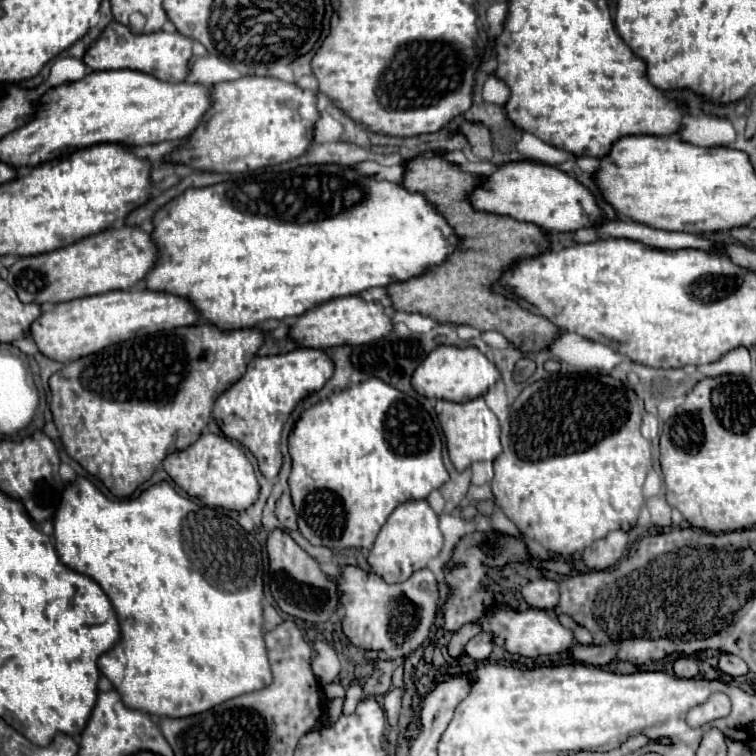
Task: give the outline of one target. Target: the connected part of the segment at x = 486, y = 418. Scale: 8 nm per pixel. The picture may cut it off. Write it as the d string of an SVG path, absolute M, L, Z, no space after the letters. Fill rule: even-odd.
M476 397L466 403L452 403L452 401L438 401L436 403L436 415L440 421L440 427L446 437L446 447L450 461L458 471L468 469L476 461L494 461L500 447L500 425L496 415L488 409L482 397Z

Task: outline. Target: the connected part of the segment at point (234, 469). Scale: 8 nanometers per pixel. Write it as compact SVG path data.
M206 433L196 443L192 443L188 449L168 455L164 459L164 471L190 497L196 497L198 501L210 507L244 511L256 503L258 493L260 493L254 467L248 461L244 449L240 445L234 445L224 435Z

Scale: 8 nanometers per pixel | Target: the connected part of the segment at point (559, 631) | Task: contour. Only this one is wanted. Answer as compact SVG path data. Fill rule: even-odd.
M500 605L498 611L486 613L480 619L480 623L482 623L484 631L490 631L494 635L496 645L502 643L506 647L506 651L518 653L522 657L542 657L542 655L564 653L574 643L572 631L566 629L564 625L560 625L558 619L554 619L552 615L548 615L542 609L528 609L528 611L516 613L512 609L506 609L506 605Z

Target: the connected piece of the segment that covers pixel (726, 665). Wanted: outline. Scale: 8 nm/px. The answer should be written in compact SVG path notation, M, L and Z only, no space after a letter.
M722 653L718 659L718 669L730 677L738 677L738 675L746 675L748 673L748 665L738 657L738 655L730 655L730 653Z

